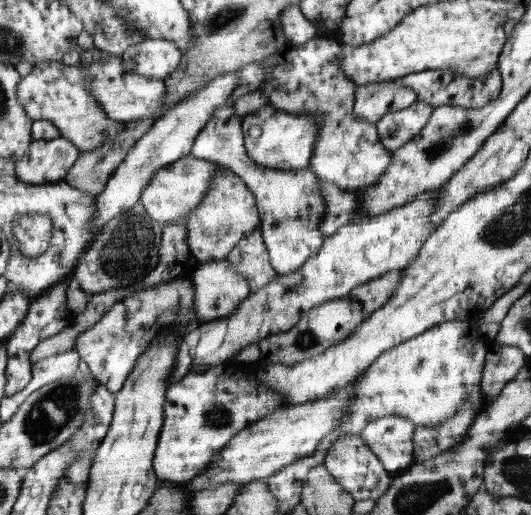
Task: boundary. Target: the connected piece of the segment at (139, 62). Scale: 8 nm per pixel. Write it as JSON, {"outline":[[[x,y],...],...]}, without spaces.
{"outline":[[[144,39],[124,51],[124,69],[151,79],[166,79],[182,62],[183,52],[170,39]]]}

